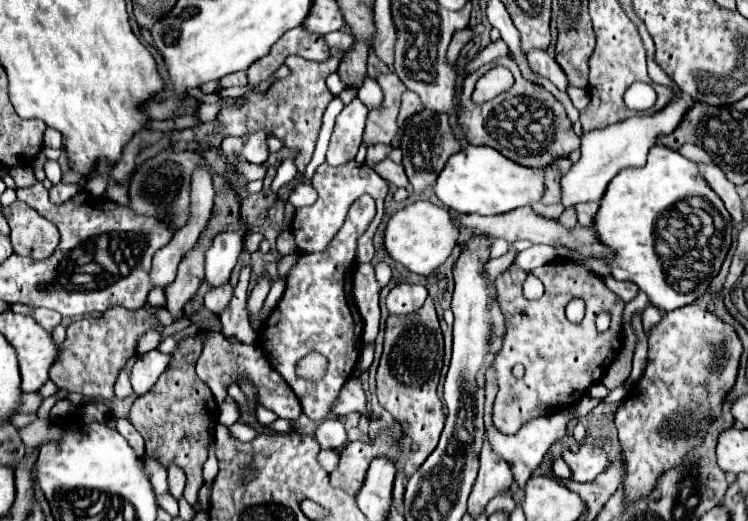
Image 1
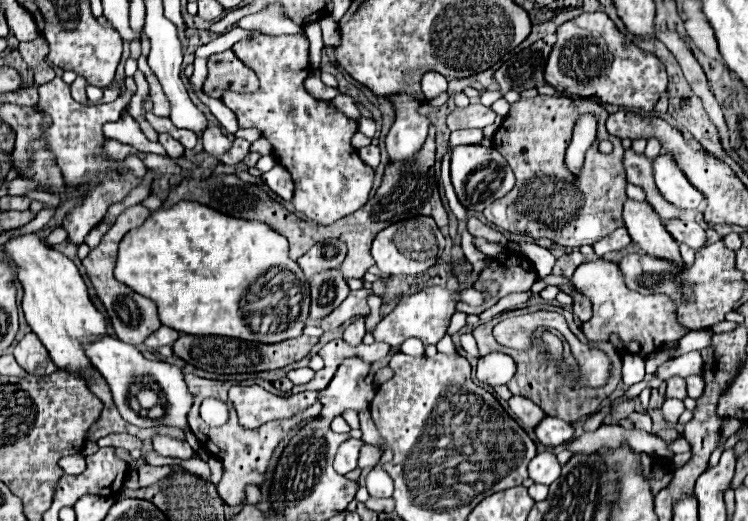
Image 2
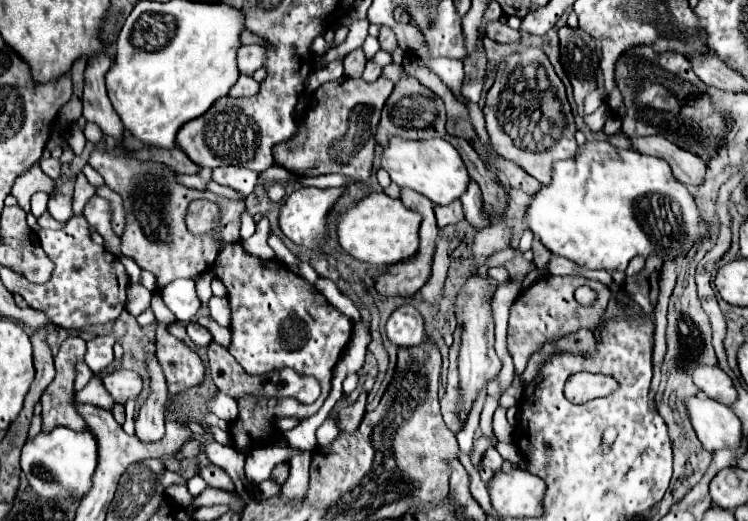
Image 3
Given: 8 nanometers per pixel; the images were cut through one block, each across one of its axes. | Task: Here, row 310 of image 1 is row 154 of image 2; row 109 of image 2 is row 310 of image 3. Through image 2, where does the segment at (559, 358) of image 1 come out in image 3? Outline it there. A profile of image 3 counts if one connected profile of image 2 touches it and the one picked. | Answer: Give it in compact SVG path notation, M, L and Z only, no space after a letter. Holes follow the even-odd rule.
M550 276L546 280L540 280L536 286L532 286L510 308L508 352L514 358L516 372L524 372L530 354L538 350L544 342L558 340L570 332L576 332L578 328L594 330L602 322L602 314L606 310L608 300L610 300L610 290L604 284L596 280L588 280L584 276ZM578 286L590 286L598 295L596 302L590 306L578 304L574 298L574 290Z

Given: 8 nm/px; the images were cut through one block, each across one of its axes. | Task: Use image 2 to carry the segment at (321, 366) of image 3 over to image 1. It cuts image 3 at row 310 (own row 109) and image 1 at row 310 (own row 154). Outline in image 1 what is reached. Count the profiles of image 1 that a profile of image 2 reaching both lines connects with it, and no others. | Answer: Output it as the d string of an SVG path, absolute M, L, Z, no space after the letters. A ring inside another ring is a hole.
M370 196L358 198L358 202L354 202L354 208L350 208L350 214L342 230L336 234L334 242L330 242L330 246L324 252L300 256L298 266L294 266L294 270L290 272L288 288L282 300L262 326L260 336L256 340L256 344L264 350L272 366L294 390L296 398L302 404L302 412L312 420L326 418L332 400L338 396L338 390L344 386L360 358L364 322L352 298L352 276L356 268L356 242L370 226L374 214L374 200ZM312 350L324 354L326 358L340 358L330 362L326 376L320 382L306 382L304 378L298 378L294 372L296 362Z

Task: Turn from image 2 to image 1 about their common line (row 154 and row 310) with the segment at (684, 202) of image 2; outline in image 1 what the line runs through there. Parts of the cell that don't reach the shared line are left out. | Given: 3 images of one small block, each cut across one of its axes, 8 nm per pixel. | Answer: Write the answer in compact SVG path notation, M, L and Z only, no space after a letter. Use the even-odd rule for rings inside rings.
M654 146L646 166L624 168L612 178L592 226L600 242L616 252L616 256L608 260L612 276L638 284L648 300L662 312L692 304L704 296L730 248L728 214L722 212L724 224L718 232L702 232L702 226L694 226L688 216L678 210L688 196L704 196L718 210L724 206L700 176L696 164L680 152Z

